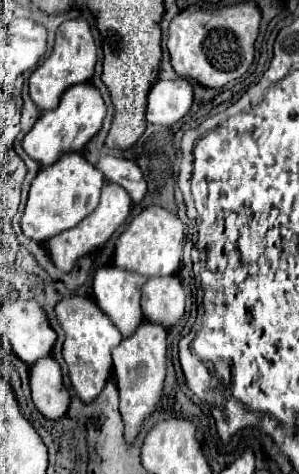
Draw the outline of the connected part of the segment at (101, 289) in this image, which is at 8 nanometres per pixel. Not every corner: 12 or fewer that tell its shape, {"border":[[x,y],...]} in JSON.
{"border":[[100,267],[94,275],[98,307],[122,337],[142,323],[146,277]]}

